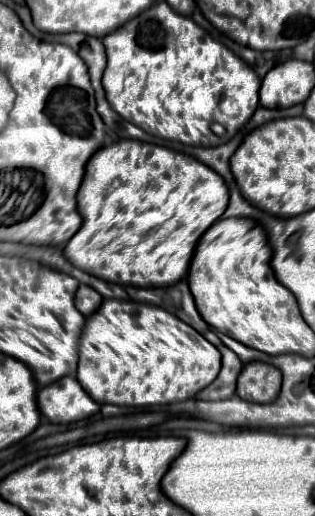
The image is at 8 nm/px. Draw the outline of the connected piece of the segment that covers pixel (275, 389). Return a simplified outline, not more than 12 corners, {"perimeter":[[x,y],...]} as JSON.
{"perimeter":[[252,361],[238,377],[238,397],[272,403],[280,395],[282,373]]}

